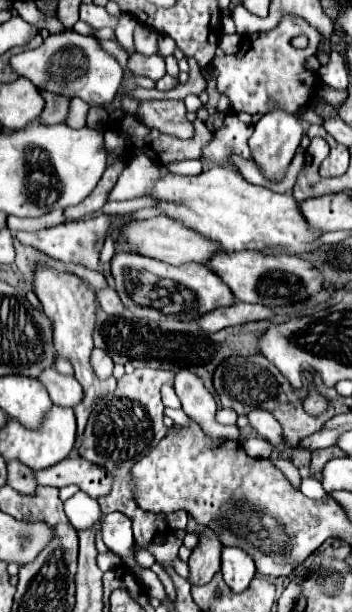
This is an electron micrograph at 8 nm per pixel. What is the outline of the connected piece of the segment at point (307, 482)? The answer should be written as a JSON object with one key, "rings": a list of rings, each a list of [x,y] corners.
{"rings":[[[303,477],[299,489],[301,489],[303,495],[307,495],[307,497],[311,497],[311,499],[321,499],[321,497],[325,497],[325,491],[323,491],[321,483],[319,483],[315,477]]]}

